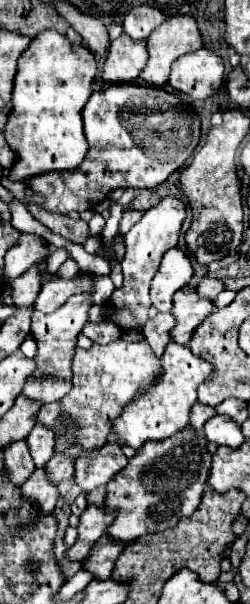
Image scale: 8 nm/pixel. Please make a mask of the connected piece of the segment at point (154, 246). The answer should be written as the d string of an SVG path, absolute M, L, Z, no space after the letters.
M167 197L159 205L145 211L143 217L131 227L131 231L127 231L123 235L123 243L125 243L125 255L121 261L121 265L125 267L123 269L123 287L113 291L111 299L105 305L105 319L107 321L113 321L123 331L129 331L129 329L141 331L143 329L145 321L149 319L149 309L151 309L149 283L161 263L163 253L177 245L177 233L181 229L183 219L185 219L183 201Z

